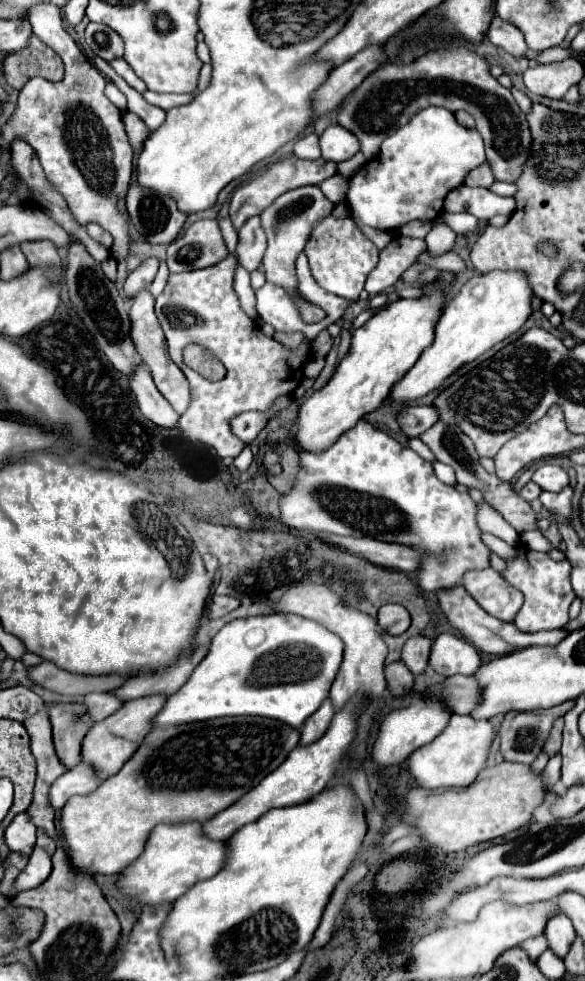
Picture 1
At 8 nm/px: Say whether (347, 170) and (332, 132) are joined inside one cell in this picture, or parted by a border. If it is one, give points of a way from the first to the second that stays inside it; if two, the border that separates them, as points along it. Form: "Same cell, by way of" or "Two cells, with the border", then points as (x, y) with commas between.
Two cells, with the border (337, 163), (349, 160), (349, 158), (352, 158), (353, 156), (355, 156), (355, 154), (358, 154), (360, 151)

